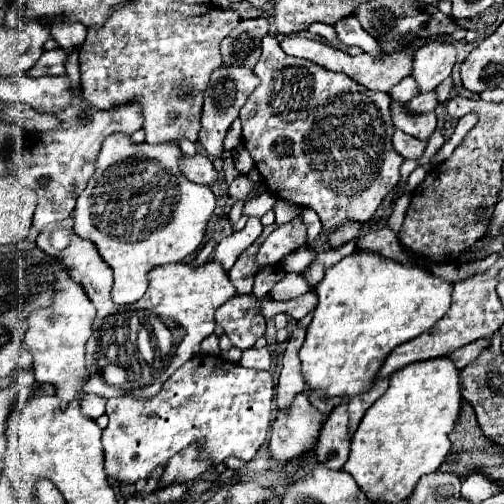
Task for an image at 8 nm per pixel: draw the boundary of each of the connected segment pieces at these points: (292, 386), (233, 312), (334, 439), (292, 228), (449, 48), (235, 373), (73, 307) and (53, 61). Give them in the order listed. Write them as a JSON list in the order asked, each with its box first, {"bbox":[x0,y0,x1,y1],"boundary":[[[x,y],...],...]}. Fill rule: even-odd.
[{"bbox":[276,327,306,411],"boundary":[[[296,327],[288,339],[284,357],[282,357],[282,371],[280,371],[280,381],[276,387],[276,405],[280,411],[288,411],[294,397],[298,393],[306,391],[306,381],[300,369],[300,359],[298,351],[306,339],[306,331]]]},{"bbox":[216,295,266,349],"boundary":[[[238,295],[216,311],[216,323],[224,327],[226,335],[238,349],[250,349],[264,335],[266,321],[252,295]]]},{"bbox":[316,401,350,469],"boundary":[[[342,401],[324,423],[318,447],[316,447],[316,459],[326,465],[328,469],[342,469],[342,465],[348,459],[350,451],[350,433],[348,433],[348,411],[346,401]]]},{"bbox":[256,217,308,267],"boundary":[[[296,217],[290,223],[282,225],[276,231],[270,233],[270,237],[258,249],[256,261],[258,261],[260,267],[278,265],[284,255],[296,251],[298,247],[302,247],[306,243],[308,243],[306,225],[304,225],[304,221],[300,217]]]},{"bbox":[414,41,456,93],"boundary":[[[430,41],[416,51],[414,79],[420,85],[420,93],[434,91],[450,73],[456,63],[456,49],[452,43]]]},{"bbox":[102,355,274,483],"boundary":[[[196,355],[170,375],[162,385],[160,393],[154,397],[136,399],[126,395],[108,399],[106,415],[110,423],[102,435],[102,445],[106,451],[106,473],[118,483],[136,483],[138,479],[148,479],[160,463],[170,461],[170,457],[174,457],[180,449],[196,441],[200,443],[202,457],[210,459],[214,465],[222,463],[228,457],[240,457],[244,461],[250,461],[266,439],[268,419],[272,417],[272,395],[274,379],[270,371],[246,369],[214,355]]]},{"bbox":[24,273,94,407],"boundary":[[[68,273],[60,275],[56,281],[56,295],[52,307],[40,309],[28,317],[28,331],[24,335],[24,345],[28,345],[32,353],[32,369],[36,375],[36,383],[50,383],[56,387],[56,395],[62,399],[62,407],[68,407],[80,393],[84,383],[90,379],[90,371],[86,369],[86,341],[92,335],[94,321],[94,305],[84,295],[82,287],[74,283]]]},{"bbox":[26,49,66,77],"boundary":[[[62,49],[44,51],[38,63],[26,73],[28,77],[44,77],[44,75],[66,75],[66,53]]]}]

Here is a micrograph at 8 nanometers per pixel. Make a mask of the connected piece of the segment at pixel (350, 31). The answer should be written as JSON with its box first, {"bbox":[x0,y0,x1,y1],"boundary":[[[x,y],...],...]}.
{"bbox":[334,15,382,55],"boundary":[[[354,15],[338,21],[338,23],[334,25],[334,29],[336,29],[338,39],[340,39],[344,45],[358,45],[358,47],[362,47],[366,53],[370,53],[370,55],[380,55],[380,53],[382,53],[382,49],[378,47],[378,41],[362,29],[362,25],[358,23],[358,19],[356,19]]]}

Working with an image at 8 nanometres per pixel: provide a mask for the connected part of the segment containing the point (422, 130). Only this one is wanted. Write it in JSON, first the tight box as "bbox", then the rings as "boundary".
{"bbox":[390,101,436,139],"boundary":[[[398,101],[390,103],[390,111],[392,111],[394,127],[408,133],[408,135],[418,137],[418,139],[428,139],[436,129],[436,115],[434,113],[406,115],[406,111],[402,111],[402,103],[398,103]]]}

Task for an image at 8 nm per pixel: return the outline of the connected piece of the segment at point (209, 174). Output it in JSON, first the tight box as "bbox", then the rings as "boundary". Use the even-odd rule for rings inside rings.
{"bbox":[182,153,220,187],"boundary":[[[200,153],[192,159],[182,157],[182,171],[190,181],[200,183],[200,185],[208,185],[208,187],[220,179],[220,173],[216,171],[214,163],[206,155],[200,155]]]}

